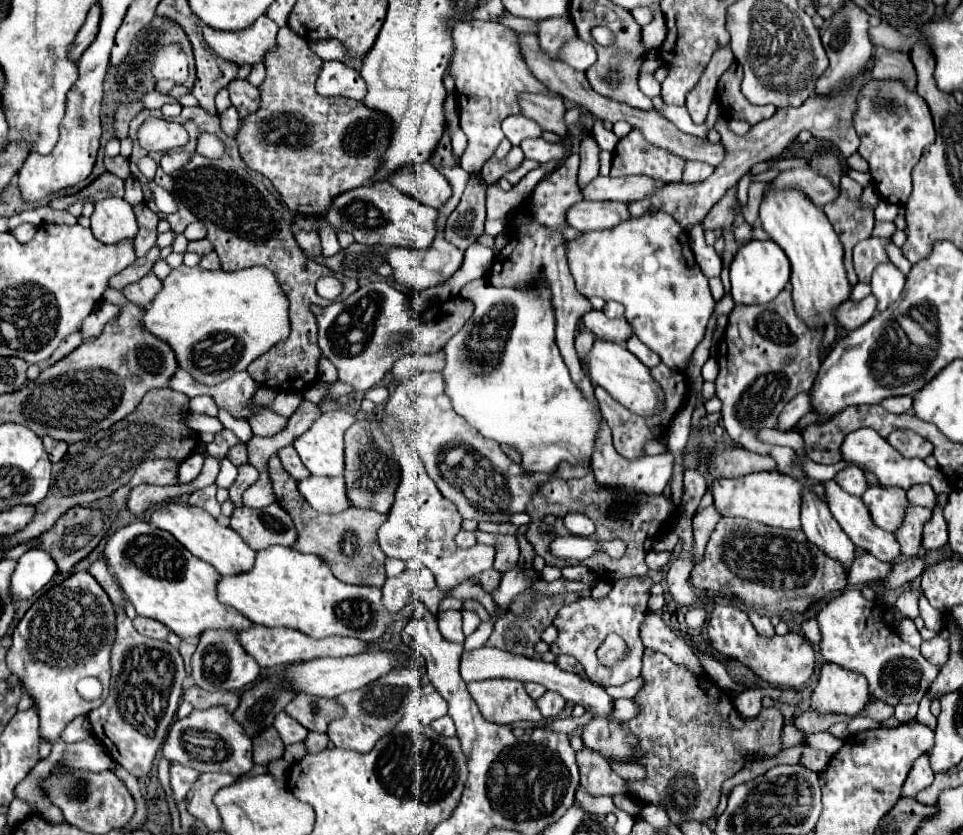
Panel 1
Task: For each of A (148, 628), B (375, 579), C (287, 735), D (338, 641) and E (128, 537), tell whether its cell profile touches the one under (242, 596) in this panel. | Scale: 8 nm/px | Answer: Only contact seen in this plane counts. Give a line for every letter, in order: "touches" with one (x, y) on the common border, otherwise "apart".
A: apart
B: touches (332, 571)
C: apart
D: touches (308, 634)
E: touches (228, 605)

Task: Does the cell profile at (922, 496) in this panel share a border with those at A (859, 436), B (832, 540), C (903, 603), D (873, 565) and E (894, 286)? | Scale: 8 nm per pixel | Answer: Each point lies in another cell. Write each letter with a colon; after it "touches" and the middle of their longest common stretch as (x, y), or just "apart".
A: touches (927, 483)
B: apart
C: apart
D: apart
E: apart

